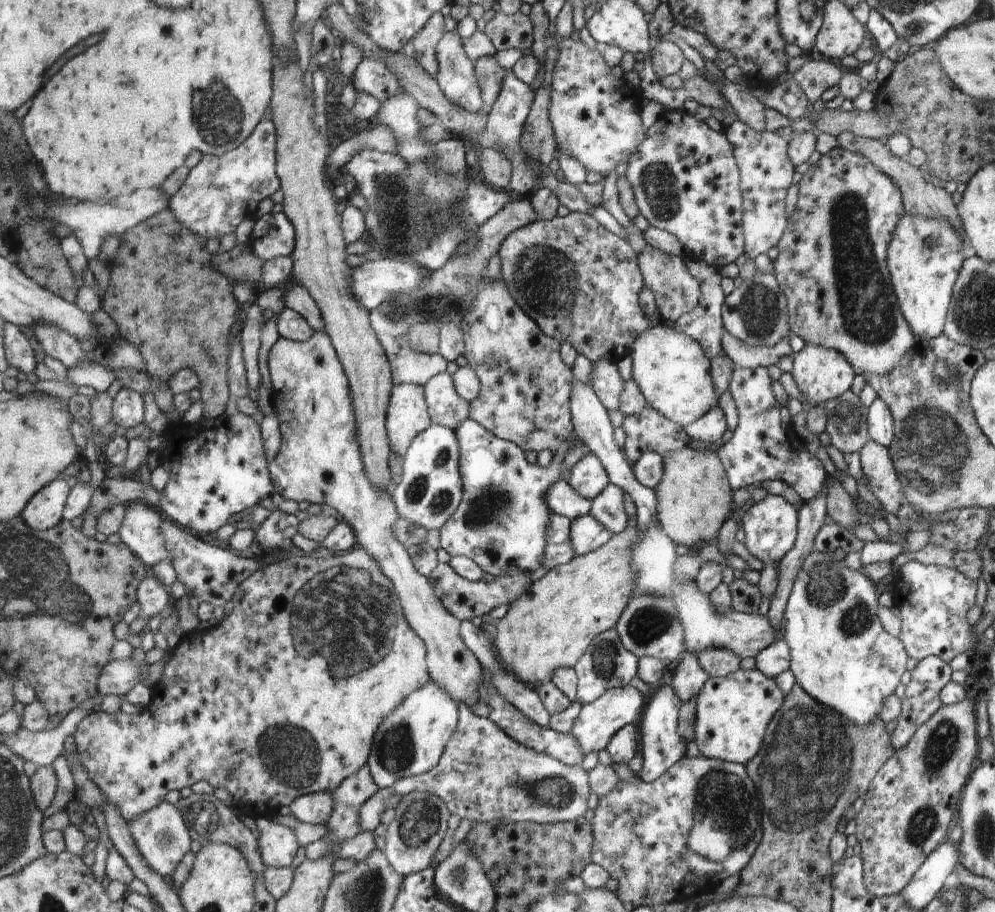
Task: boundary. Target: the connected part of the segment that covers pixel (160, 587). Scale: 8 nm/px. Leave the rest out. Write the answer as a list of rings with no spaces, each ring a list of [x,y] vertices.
[[[150,573],[140,588],[140,602],[143,607],[140,616],[146,623],[168,608],[168,600],[170,600],[168,595],[170,595],[169,588],[164,586],[154,574]]]

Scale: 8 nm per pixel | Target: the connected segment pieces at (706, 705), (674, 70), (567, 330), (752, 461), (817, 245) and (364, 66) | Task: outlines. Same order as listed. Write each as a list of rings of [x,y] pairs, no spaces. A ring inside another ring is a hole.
[[[755,670],[710,677],[696,698],[694,741],[700,755],[746,765],[762,748],[767,726],[783,706],[776,680]]]
[[[666,38],[659,39],[653,47],[654,52],[652,52],[652,58],[649,60],[657,77],[679,74],[686,60],[681,48],[671,40],[666,40]]]
[[[573,211],[568,216],[564,216],[564,218],[556,216],[546,221],[538,220],[530,222],[528,226],[524,226],[524,228],[508,234],[497,252],[498,256],[500,256],[500,264],[502,264],[500,266],[501,277],[504,278],[508,290],[510,290],[513,298],[518,302],[518,306],[541,327],[541,330],[549,338],[556,339],[560,344],[568,342],[576,350],[577,354],[586,356],[591,362],[596,362],[598,358],[606,358],[606,360],[617,364],[626,356],[630,356],[634,342],[646,330],[650,330],[650,326],[655,326],[658,321],[658,317],[650,318],[641,309],[641,291],[646,289],[646,286],[645,276],[641,274],[641,266],[638,264],[638,250],[634,250],[634,246],[630,246],[630,242],[626,242],[618,235],[612,234],[591,215]]]
[[[734,364],[730,396],[738,410],[738,423],[734,436],[726,444],[716,448],[715,454],[725,466],[734,490],[748,489],[756,482],[781,480],[806,502],[818,497],[826,481],[826,472],[820,460],[809,452],[800,437],[786,432],[778,416],[778,402],[774,398],[768,367],[742,368]]]
[[[840,146],[821,155],[820,160],[813,166],[810,166],[808,172],[802,176],[799,186],[798,204],[796,204],[792,215],[788,217],[786,229],[777,245],[779,254],[778,258],[774,261],[773,268],[773,274],[778,287],[782,290],[782,295],[787,300],[790,335],[799,336],[804,340],[806,345],[819,345],[827,349],[841,351],[854,366],[857,374],[862,374],[863,376],[886,374],[918,342],[918,338],[913,335],[912,328],[906,322],[905,315],[902,314],[900,303],[897,301],[896,291],[893,289],[893,281],[887,267],[887,248],[889,242],[892,240],[892,233],[895,232],[897,225],[901,222],[905,209],[902,208],[903,196],[901,190],[889,175],[884,174],[882,170],[874,166],[874,163],[871,163],[870,159],[867,159],[865,155],[844,150]]]
[[[364,57],[350,81],[357,92],[370,94],[380,100],[380,92],[384,90],[386,84],[384,80],[386,74],[390,74],[390,70],[382,60],[368,60],[368,57]]]

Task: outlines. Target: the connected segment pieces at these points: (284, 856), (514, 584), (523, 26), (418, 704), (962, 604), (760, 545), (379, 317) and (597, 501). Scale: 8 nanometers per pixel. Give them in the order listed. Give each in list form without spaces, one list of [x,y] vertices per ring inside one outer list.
[[[271,819],[256,820],[260,830],[260,857],[266,866],[290,867],[300,848],[296,832],[282,824],[272,824]]]
[[[440,563],[430,572],[430,576],[427,578],[432,581],[433,590],[440,597],[446,610],[461,621],[472,621],[473,618],[482,617],[484,614],[489,614],[492,609],[503,604],[509,606],[514,600],[518,600],[532,583],[529,573],[522,572],[522,570],[518,572],[516,568],[513,568],[504,576],[495,577],[494,580],[485,582],[483,579],[480,581],[470,581],[469,579],[461,578],[450,564]]]
[[[520,11],[514,15],[496,13],[492,20],[482,23],[482,30],[498,54],[512,48],[528,53],[534,42],[532,20]]]
[[[430,680],[409,696],[410,702],[402,702],[402,710],[394,710],[394,714],[382,722],[373,738],[368,769],[379,787],[391,787],[401,778],[417,777],[434,769],[457,730],[458,706],[454,704],[454,698],[450,698],[450,694],[438,686],[438,682]]]
[[[906,561],[895,573],[895,589],[893,590],[893,604],[900,610],[901,633],[898,638],[909,651],[913,663],[936,655],[949,663],[954,656],[968,651],[974,646],[972,625],[966,620],[968,611],[976,604],[977,581],[969,579],[965,574],[952,566],[923,565],[918,561]]]
[[[767,495],[761,502],[755,503],[742,518],[746,549],[764,564],[766,562],[779,564],[796,540],[796,520],[800,520],[800,514],[796,514],[792,504],[788,504],[780,496]]]
[[[380,308],[373,309],[369,312],[370,325],[376,333],[380,344],[382,344],[392,370],[393,385],[404,382],[424,388],[429,383],[430,378],[447,370],[448,362],[439,354],[428,356],[427,354],[414,351],[413,348],[408,345],[406,332],[408,332],[410,326],[403,325],[401,321],[394,319],[390,314],[386,314],[384,310],[380,310]]]
[[[609,482],[605,491],[591,501],[589,514],[608,532],[612,532],[612,535],[619,534],[627,528],[629,518],[625,512],[625,496],[620,486]]]

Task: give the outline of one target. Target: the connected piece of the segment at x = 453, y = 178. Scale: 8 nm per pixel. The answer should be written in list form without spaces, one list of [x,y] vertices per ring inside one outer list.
[[[455,136],[454,138],[448,138],[434,143],[432,150],[434,150],[434,154],[436,154],[436,156],[434,156],[434,166],[432,166],[430,171],[419,166],[414,166],[412,162],[406,162],[406,159],[402,158],[400,155],[388,154],[388,152],[379,152],[378,150],[360,150],[358,154],[354,154],[354,156],[352,156],[352,159],[343,168],[353,177],[353,181],[357,184],[357,192],[364,196],[364,200],[366,200],[366,208],[364,208],[363,214],[365,215],[367,232],[364,240],[369,242],[371,247],[376,247],[380,250],[386,250],[386,248],[396,250],[396,252],[393,252],[395,256],[405,258],[412,264],[417,265],[420,269],[430,270],[433,272],[441,269],[447,261],[454,256],[457,252],[458,246],[462,244],[462,240],[468,240],[468,238],[472,236],[472,232],[474,232],[479,225],[484,225],[490,218],[501,213],[501,211],[505,209],[510,202],[512,202],[512,198],[510,198],[506,192],[492,190],[490,186],[486,188],[486,184],[484,184],[483,179],[479,182],[476,182],[476,180],[468,180],[466,150],[464,150],[463,142],[464,140],[462,138]]]

